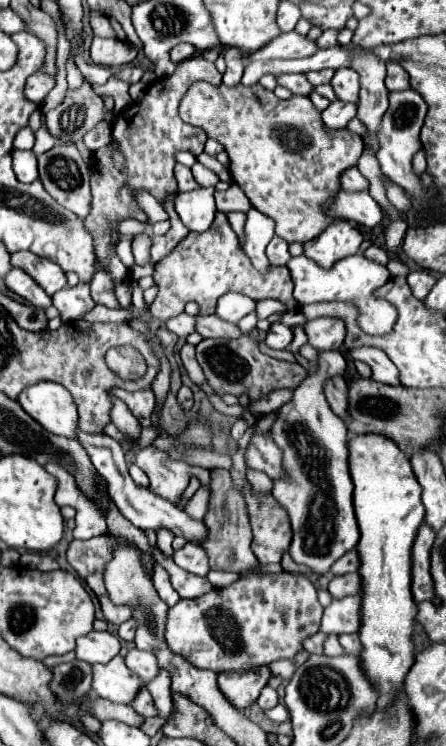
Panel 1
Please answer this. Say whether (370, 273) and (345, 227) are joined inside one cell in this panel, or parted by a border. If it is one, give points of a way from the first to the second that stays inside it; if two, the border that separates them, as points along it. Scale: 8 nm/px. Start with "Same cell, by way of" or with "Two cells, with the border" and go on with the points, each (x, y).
Two cells, with the border (303, 255), (315, 262), (317, 266), (332, 268), (337, 262), (347, 258), (347, 256), (354, 256), (360, 253)

